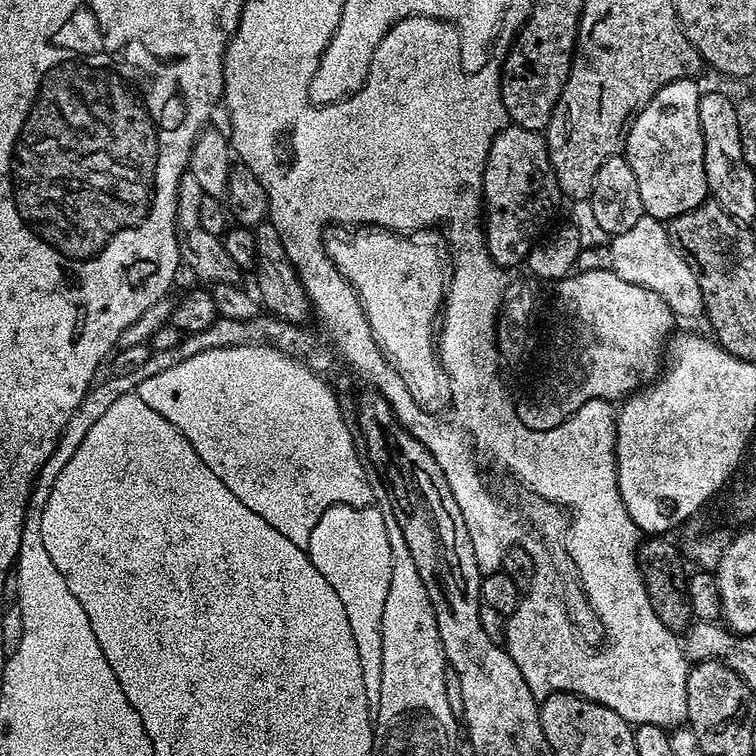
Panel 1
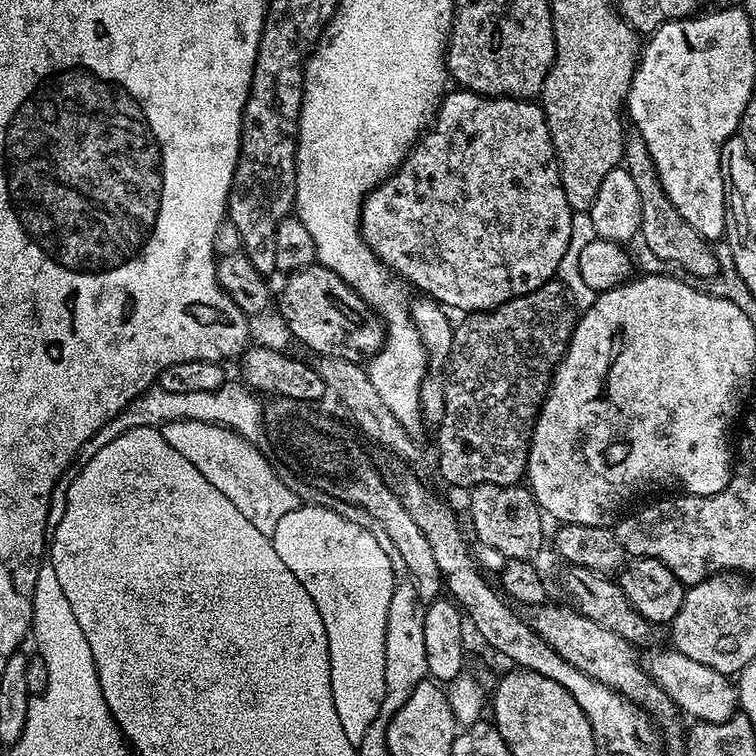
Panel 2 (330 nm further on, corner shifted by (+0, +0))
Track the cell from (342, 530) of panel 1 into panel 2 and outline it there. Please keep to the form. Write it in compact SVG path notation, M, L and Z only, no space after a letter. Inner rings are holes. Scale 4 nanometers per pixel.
M301 503L294 510L290 510L290 514L286 514L286 518L282 518L282 522L278 522L278 530L274 530L270 539L274 550L278 550L278 558L282 558L282 562L286 562L286 570L290 570L294 574L294 578L298 578L298 582L302 582L302 586L306 586L306 594L310 594L310 598L314 598L314 606L318 606L318 614L322 614L322 626L326 626L326 638L330 646L330 690L334 694L334 710L338 710L338 718L342 721L342 730L345 732L346 738L350 738L352 744L363 745L369 739L368 731L380 720L380 707L386 694L386 614L390 614L390 598L394 598L398 574L392 568L390 558L386 558L386 550L382 550L382 546L378 544L374 534L370 530L348 521L333 507Z

